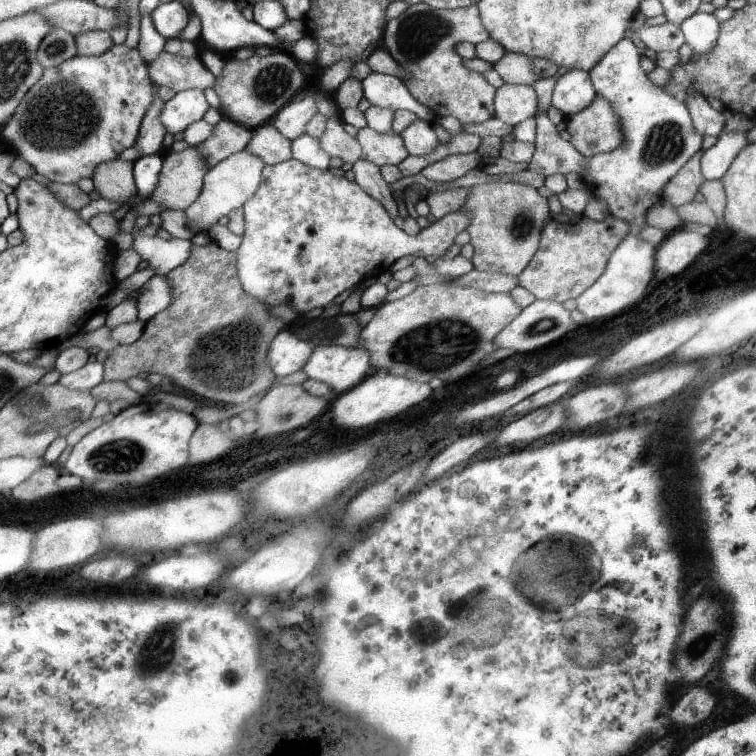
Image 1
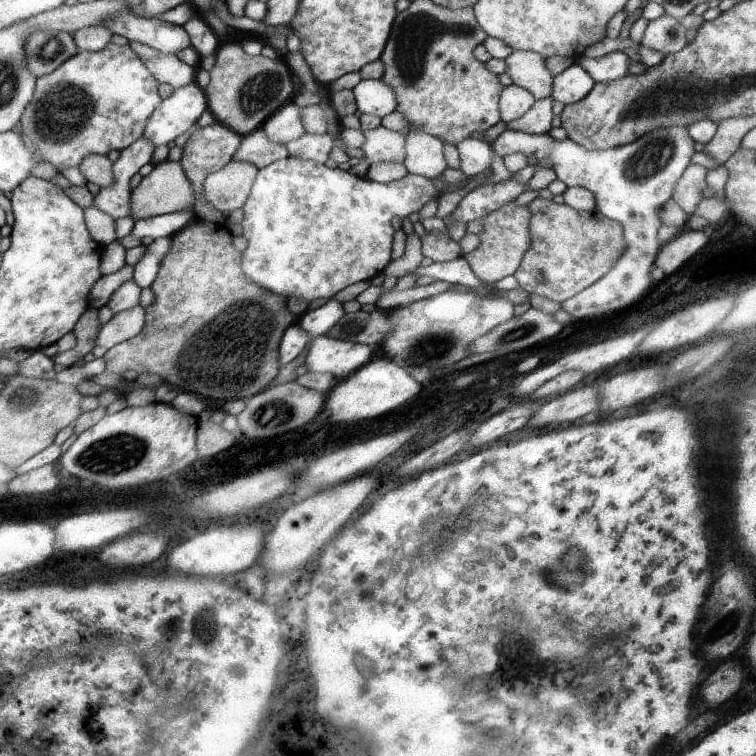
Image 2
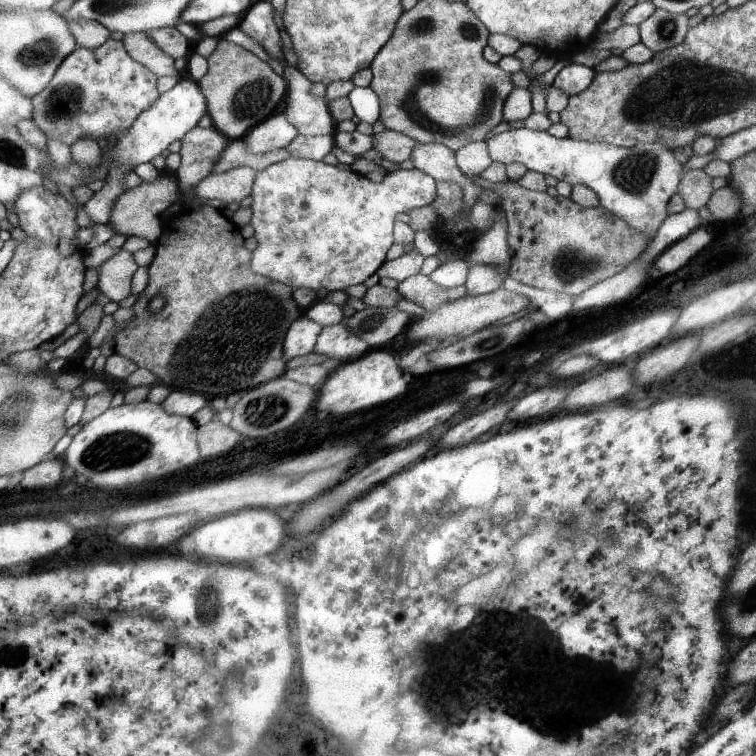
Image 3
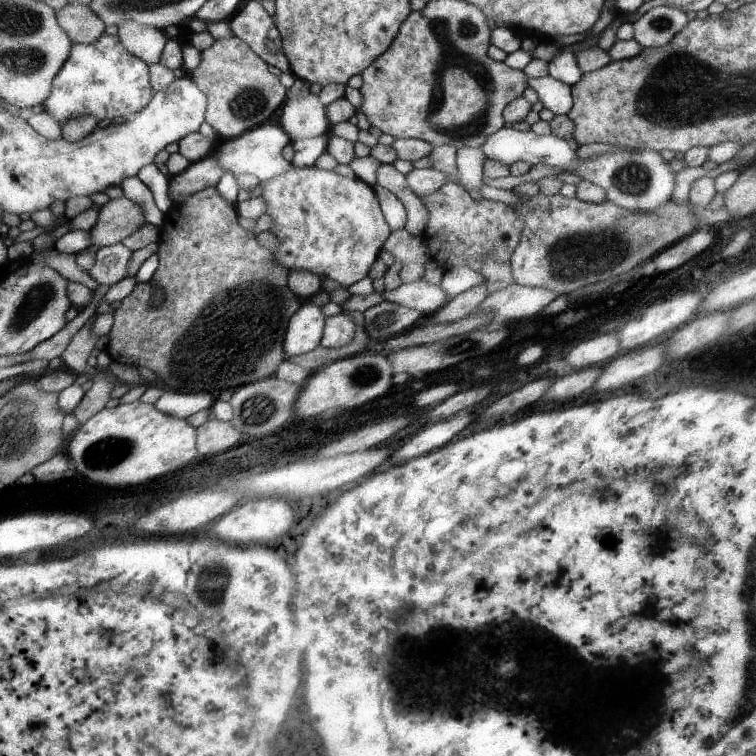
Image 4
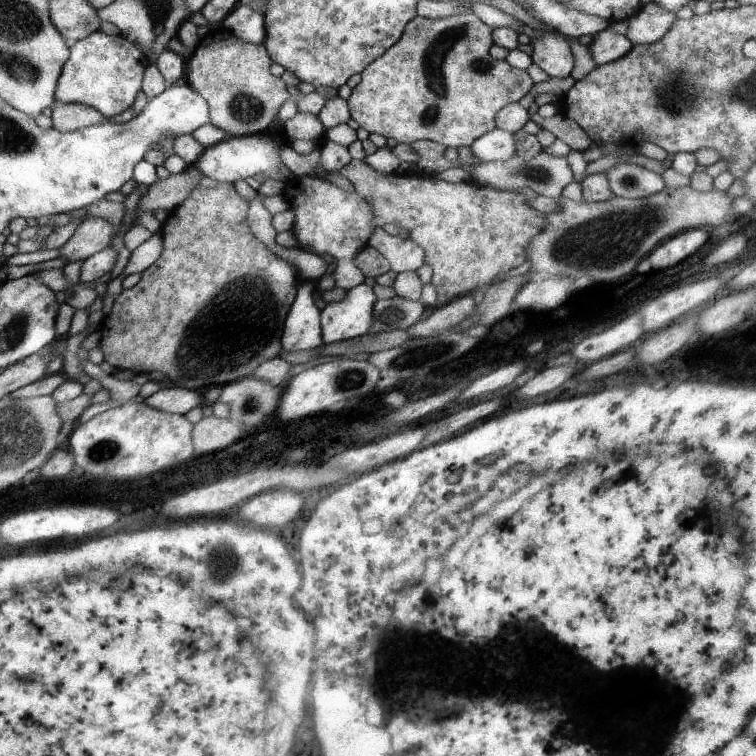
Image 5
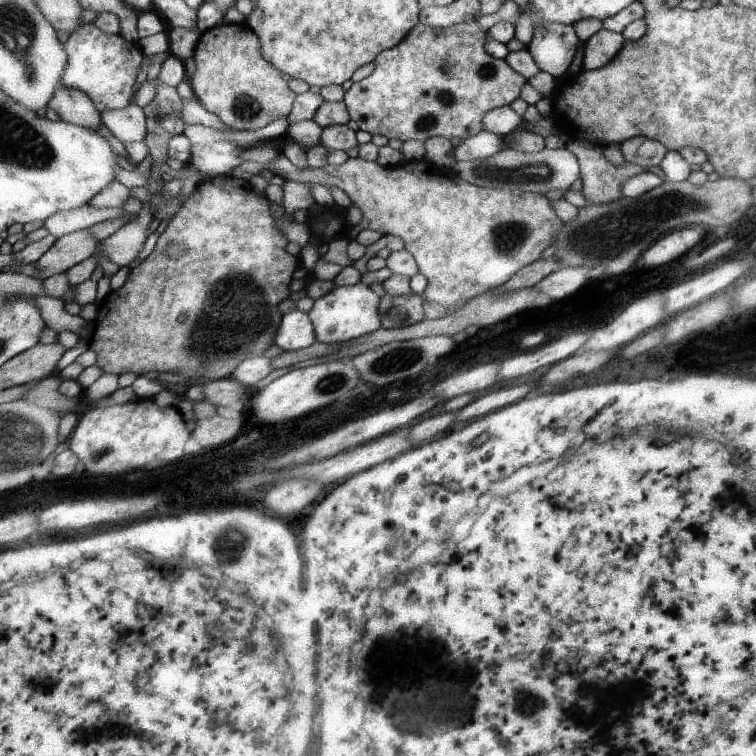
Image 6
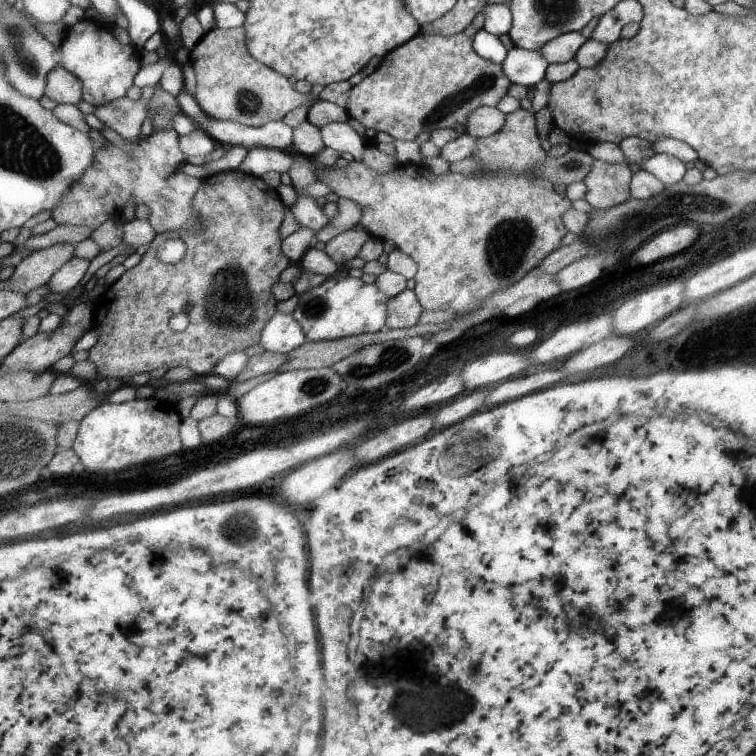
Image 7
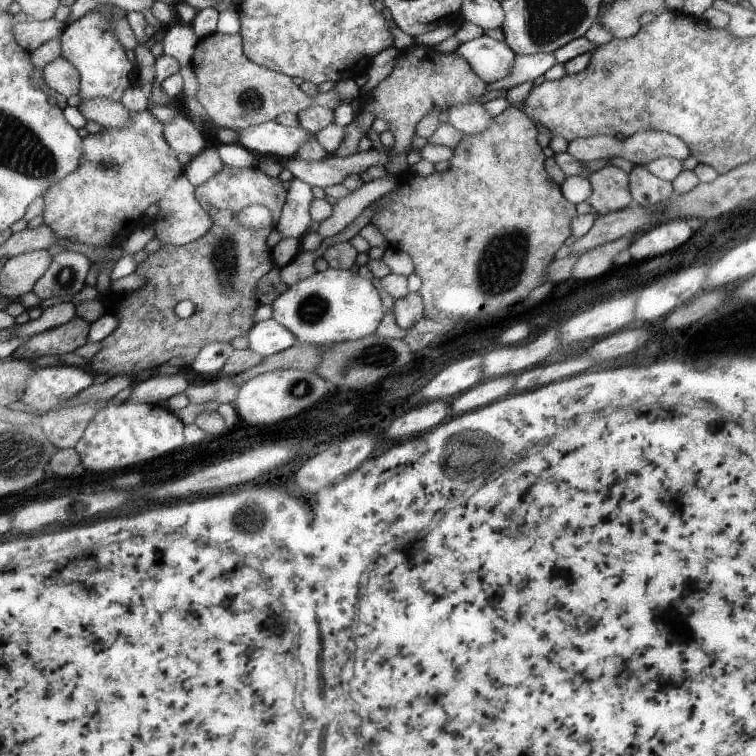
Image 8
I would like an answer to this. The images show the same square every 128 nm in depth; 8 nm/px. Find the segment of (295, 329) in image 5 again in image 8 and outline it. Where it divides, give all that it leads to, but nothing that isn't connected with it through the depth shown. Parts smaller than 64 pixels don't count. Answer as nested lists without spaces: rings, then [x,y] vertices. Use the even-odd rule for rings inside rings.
[[[272,319],[255,323],[247,337],[249,349],[263,357],[290,348],[299,342],[291,330],[286,330],[282,324]]]

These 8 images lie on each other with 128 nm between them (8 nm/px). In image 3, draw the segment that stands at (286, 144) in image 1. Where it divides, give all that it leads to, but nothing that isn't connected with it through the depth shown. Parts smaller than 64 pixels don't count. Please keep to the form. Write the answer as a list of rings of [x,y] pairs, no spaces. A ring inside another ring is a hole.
[[[243,138],[231,140],[220,152],[220,157],[214,162],[216,166],[214,166],[214,170],[210,170],[210,174],[220,174],[240,167],[250,167],[260,172],[271,164],[290,158],[290,154],[285,148],[266,152],[266,154],[254,154],[254,152],[248,152],[246,148],[248,148],[248,144]]]

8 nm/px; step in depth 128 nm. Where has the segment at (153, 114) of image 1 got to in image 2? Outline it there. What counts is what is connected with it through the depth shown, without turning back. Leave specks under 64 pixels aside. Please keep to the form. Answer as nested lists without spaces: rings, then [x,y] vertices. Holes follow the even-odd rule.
[[[142,136],[121,151],[120,156],[112,164],[114,184],[100,188],[99,193],[94,196],[93,205],[100,212],[107,212],[115,219],[124,216],[132,217],[130,194],[133,185],[131,180],[142,166],[152,160],[154,148],[156,146],[146,136]]]

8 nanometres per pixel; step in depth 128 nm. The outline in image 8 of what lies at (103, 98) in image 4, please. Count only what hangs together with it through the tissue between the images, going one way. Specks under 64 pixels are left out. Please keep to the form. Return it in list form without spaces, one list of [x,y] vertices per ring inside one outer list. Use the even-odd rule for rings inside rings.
[[[89,4],[84,16],[72,22],[60,35],[61,56],[64,56],[74,68],[78,69],[81,76],[79,96],[83,100],[104,97],[118,102],[132,84],[130,72],[138,72],[134,62],[128,60],[126,50],[112,30],[110,20],[106,18],[106,4]]]

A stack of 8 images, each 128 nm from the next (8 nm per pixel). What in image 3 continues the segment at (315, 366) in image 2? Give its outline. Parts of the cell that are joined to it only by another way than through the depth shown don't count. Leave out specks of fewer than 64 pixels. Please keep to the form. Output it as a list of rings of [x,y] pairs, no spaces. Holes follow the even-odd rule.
[[[345,323],[323,327],[317,336],[313,352],[328,356],[337,363],[358,360],[370,350],[367,342],[352,334]]]

